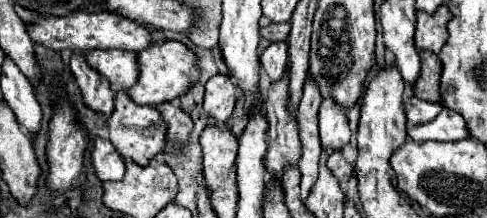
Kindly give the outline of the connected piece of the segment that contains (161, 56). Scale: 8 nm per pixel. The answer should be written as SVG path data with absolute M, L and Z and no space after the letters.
M178 41L154 43L150 45L150 49L138 53L138 81L134 83L134 87L126 89L126 93L138 105L156 105L180 97L198 77L200 69L196 65L196 55L186 49L186 45Z

